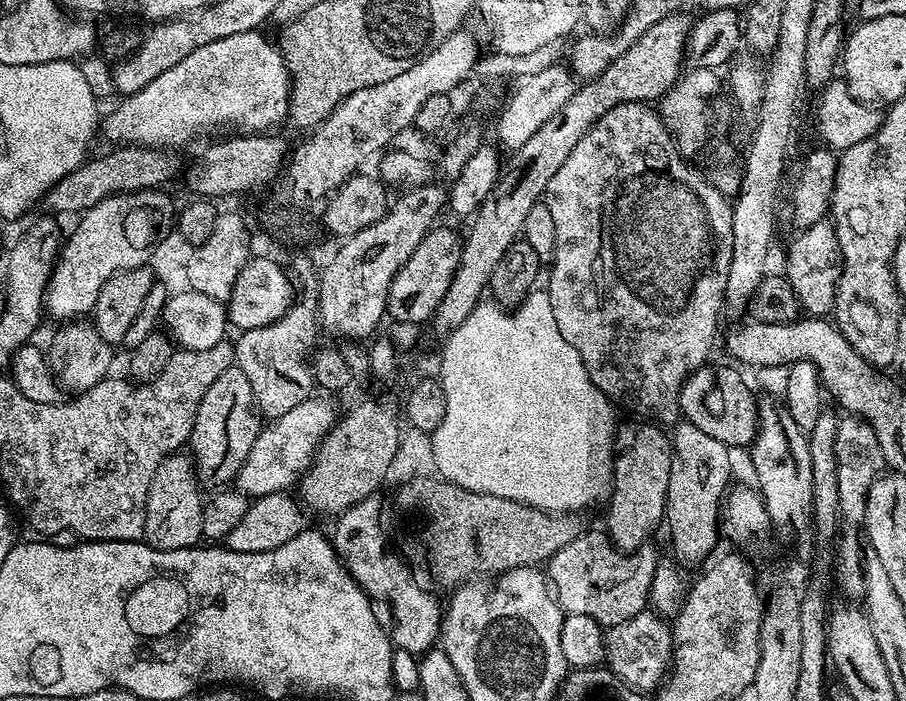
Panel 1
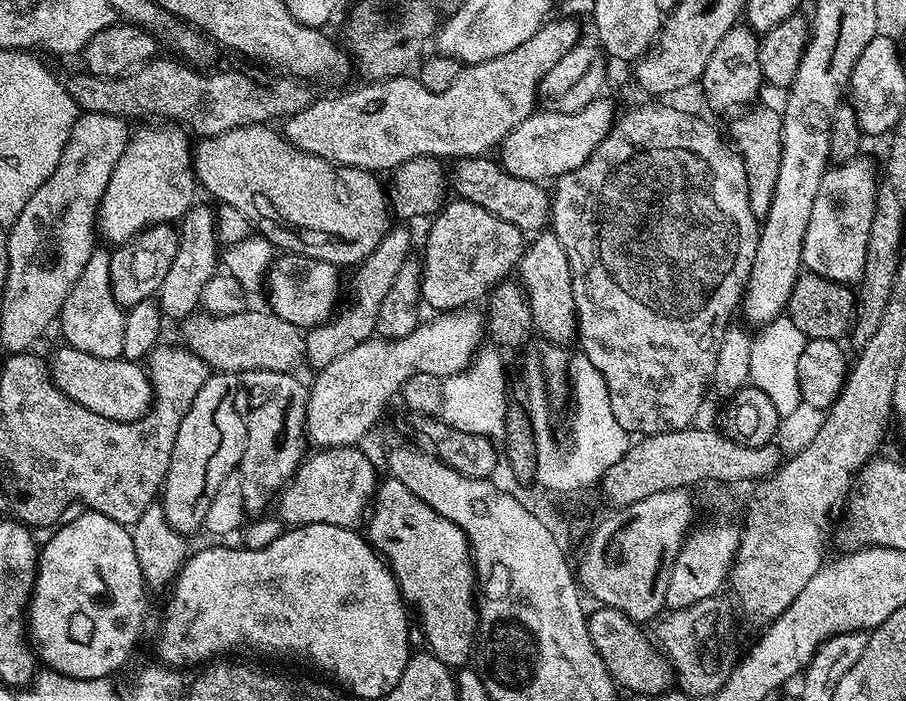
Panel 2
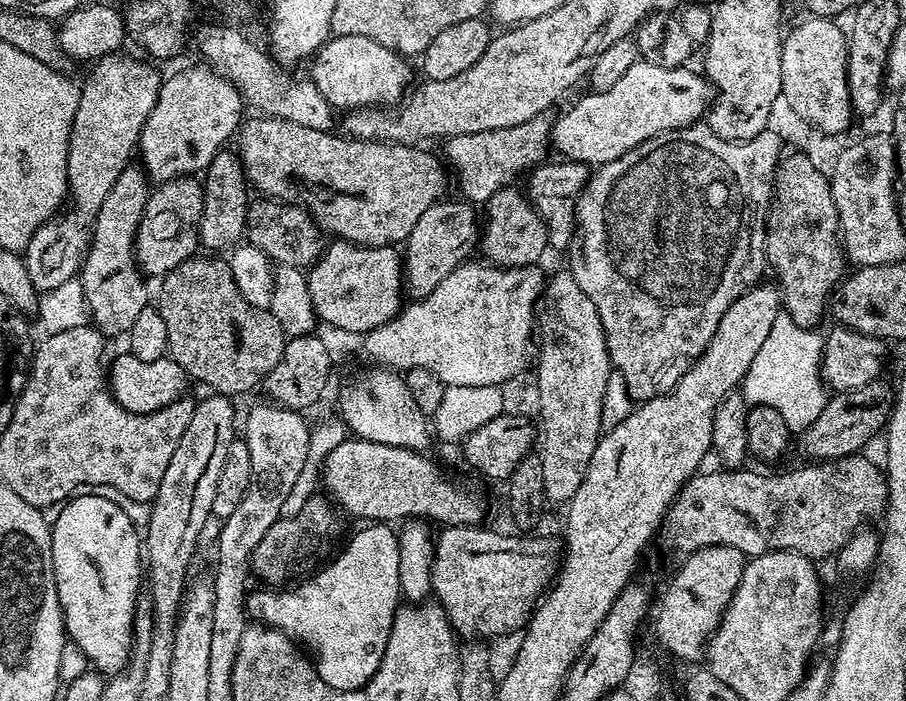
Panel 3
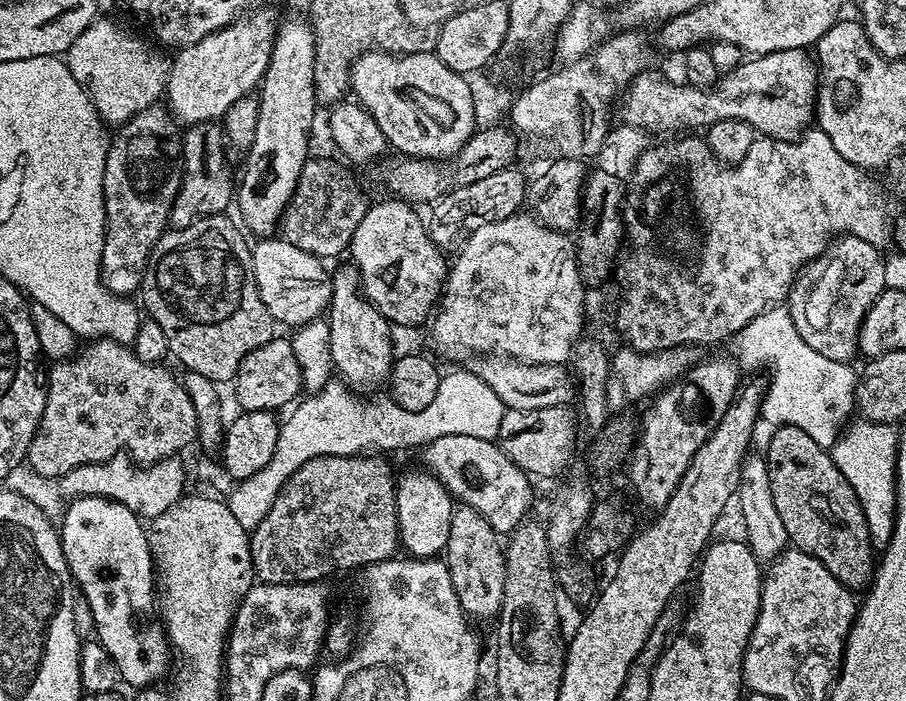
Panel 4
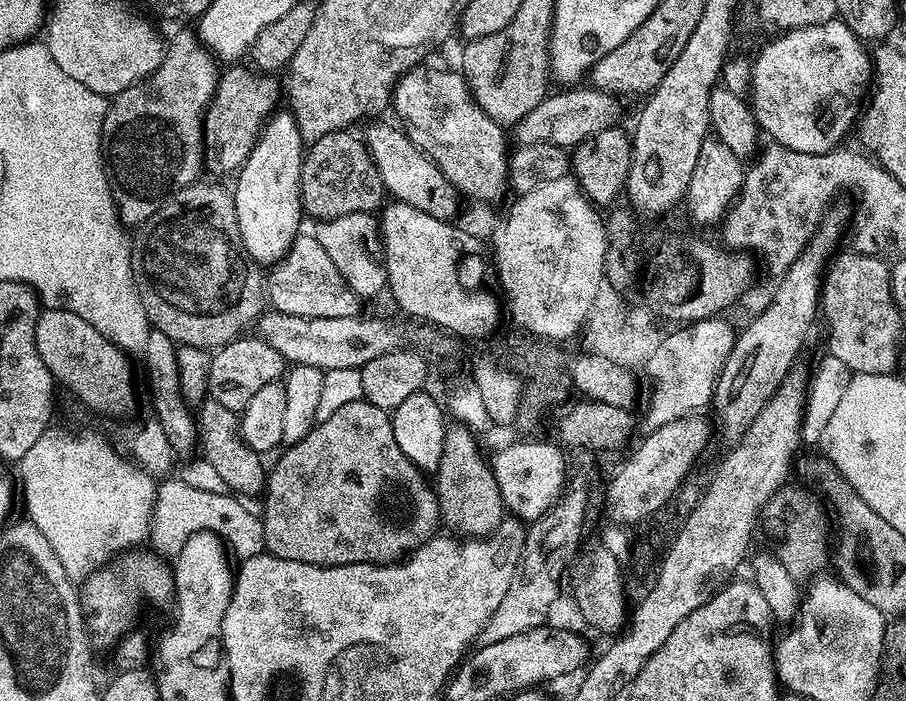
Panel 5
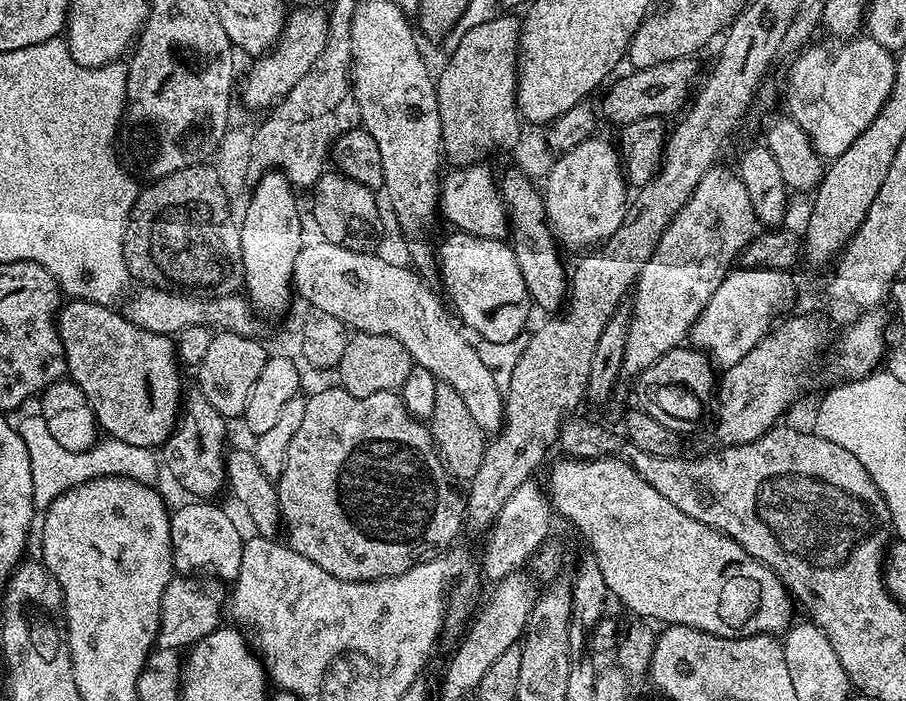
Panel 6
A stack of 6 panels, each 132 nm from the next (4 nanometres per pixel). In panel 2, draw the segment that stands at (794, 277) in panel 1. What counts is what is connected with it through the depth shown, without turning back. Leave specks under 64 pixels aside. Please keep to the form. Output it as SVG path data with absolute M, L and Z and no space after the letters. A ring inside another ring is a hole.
M864 155L833 163L824 173L818 194L814 194L814 210L810 210L810 222L802 242L803 267L807 271L846 285L859 281L864 275L866 248L876 209L878 168Z

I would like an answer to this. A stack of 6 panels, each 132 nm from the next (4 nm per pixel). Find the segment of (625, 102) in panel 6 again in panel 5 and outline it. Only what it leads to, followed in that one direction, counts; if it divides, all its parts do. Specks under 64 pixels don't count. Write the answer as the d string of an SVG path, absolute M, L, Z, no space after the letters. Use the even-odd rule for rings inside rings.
M572 86L556 91L545 96L534 110L530 110L530 114L526 114L526 118L515 124L517 145L548 143L557 150L572 150L589 136L611 128L619 121L616 119L620 116L621 101L611 92L602 92L591 86Z

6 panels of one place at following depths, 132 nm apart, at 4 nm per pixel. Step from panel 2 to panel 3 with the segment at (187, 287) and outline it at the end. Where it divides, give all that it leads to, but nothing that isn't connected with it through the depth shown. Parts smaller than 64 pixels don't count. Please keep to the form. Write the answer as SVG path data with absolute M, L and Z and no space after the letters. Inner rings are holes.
M221 150L202 173L204 201L202 218L198 229L198 240L209 253L224 254L237 247L245 235L247 210L250 203L250 185L235 151ZM225 251L225 252L224 252Z

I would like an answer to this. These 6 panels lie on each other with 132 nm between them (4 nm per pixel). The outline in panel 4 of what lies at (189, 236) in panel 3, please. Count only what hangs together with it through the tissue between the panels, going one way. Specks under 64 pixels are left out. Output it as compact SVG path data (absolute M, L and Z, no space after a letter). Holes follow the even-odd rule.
M219 123L193 124L182 136L182 175L180 193L172 204L171 223L186 228L203 216L219 216L227 213L228 203L234 200L234 176L224 161L226 141Z

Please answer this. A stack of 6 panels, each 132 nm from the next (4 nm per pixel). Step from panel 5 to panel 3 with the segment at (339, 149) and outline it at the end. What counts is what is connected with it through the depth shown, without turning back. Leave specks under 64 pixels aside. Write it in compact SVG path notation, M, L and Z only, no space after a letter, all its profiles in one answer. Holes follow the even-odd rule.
M258 199L260 200L251 201L248 206L245 229L247 241L266 253L273 263L301 270L312 267L322 255L326 242L322 240L323 231L317 227L307 209L287 202Z

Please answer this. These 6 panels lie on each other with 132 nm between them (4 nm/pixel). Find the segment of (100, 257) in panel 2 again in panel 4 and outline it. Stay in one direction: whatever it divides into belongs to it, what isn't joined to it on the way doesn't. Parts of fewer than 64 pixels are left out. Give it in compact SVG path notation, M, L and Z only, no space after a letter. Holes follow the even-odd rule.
M153 106L142 110L115 129L108 146L104 171L106 228L100 263L100 280L115 296L128 298L139 293L144 268L148 265L152 247L156 245L158 238L164 235L172 214L172 204L180 193L181 175L182 132L167 107Z

